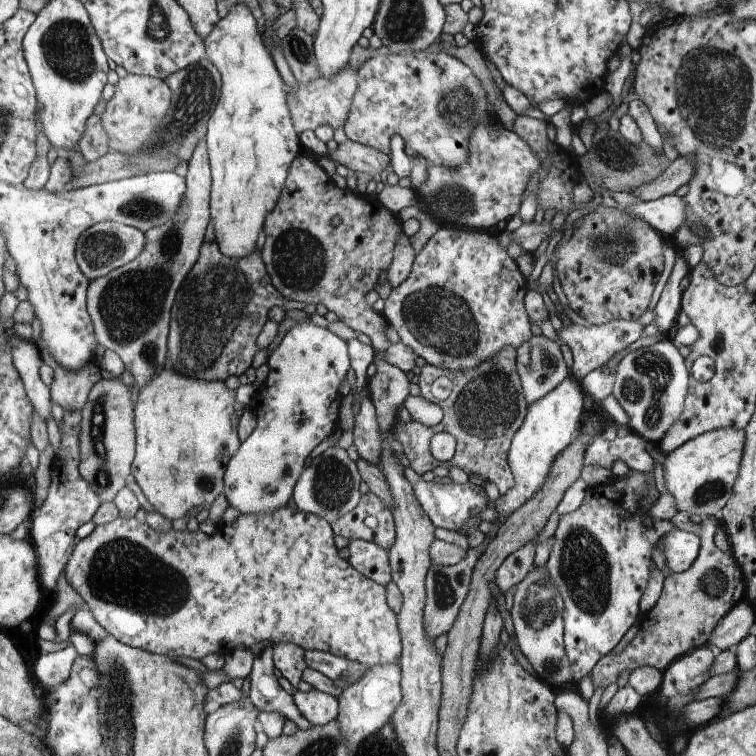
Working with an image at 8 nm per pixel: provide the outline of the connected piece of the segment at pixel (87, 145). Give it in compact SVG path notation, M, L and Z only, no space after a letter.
M92 115L87 120L87 130L85 130L85 136L81 138L79 144L83 156L87 158L87 161L93 162L103 158L106 154L111 152L111 146L109 146L109 134L103 126L103 118L100 115Z

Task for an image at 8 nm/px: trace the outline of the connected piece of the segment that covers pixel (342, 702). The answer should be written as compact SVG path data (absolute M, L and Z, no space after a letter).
M402 658L397 662L372 666L365 676L343 691L339 701L339 716L336 718L341 728L341 736L349 753L353 755L357 746L363 744L369 736L377 733L387 722L391 722L393 714L401 704L402 695Z

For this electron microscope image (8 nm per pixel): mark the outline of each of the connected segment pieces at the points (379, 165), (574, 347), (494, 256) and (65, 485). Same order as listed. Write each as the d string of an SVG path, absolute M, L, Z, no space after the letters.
M349 138L337 147L332 160L354 172L369 174L375 180L391 164L391 157L385 152Z
M617 318L601 325L589 324L587 326L572 324L561 326L556 331L559 340L570 347L575 365L570 370L572 378L583 380L590 372L599 369L615 357L619 352L627 350L631 344L635 344L639 338L643 337L643 330L647 325L641 325L639 320L627 320Z
M442 228L416 256L410 277L391 291L382 314L401 340L429 365L449 370L477 368L503 348L513 346L518 349L533 338L526 308L526 296L530 290L525 277L517 262L507 254L507 248L497 242L496 236L478 230Z
M64 410L62 430L62 444L55 454L52 464L50 487L47 498L42 505L34 510L31 520L31 541L35 542L39 554L39 568L41 582L45 589L54 592L57 580L66 571L70 559L74 556L79 539L77 530L93 520L93 515L103 506L99 494L89 486L89 482L81 476L81 424L83 424L83 410Z

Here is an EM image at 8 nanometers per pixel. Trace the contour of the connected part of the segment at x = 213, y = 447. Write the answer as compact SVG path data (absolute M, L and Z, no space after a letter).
M163 368L159 374L155 374L155 378L149 382L149 386L145 386L139 391L138 400L136 403L135 426L137 430L137 458L133 462L132 479L134 479L142 492L154 508L168 519L175 520L176 518L200 518L202 510L211 508L211 504L221 496L221 492L225 490L225 477L227 468L229 468L231 460L236 452L239 452L242 442L239 434L239 424L243 413L246 411L246 406L237 402L235 396L236 390L230 390L225 386L225 380L197 380L197 378L189 378L185 374L179 374L177 370L169 372L167 368Z

